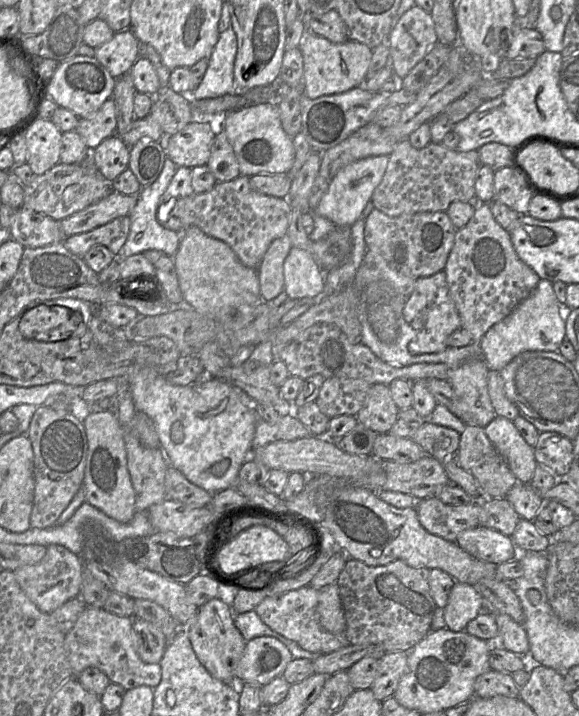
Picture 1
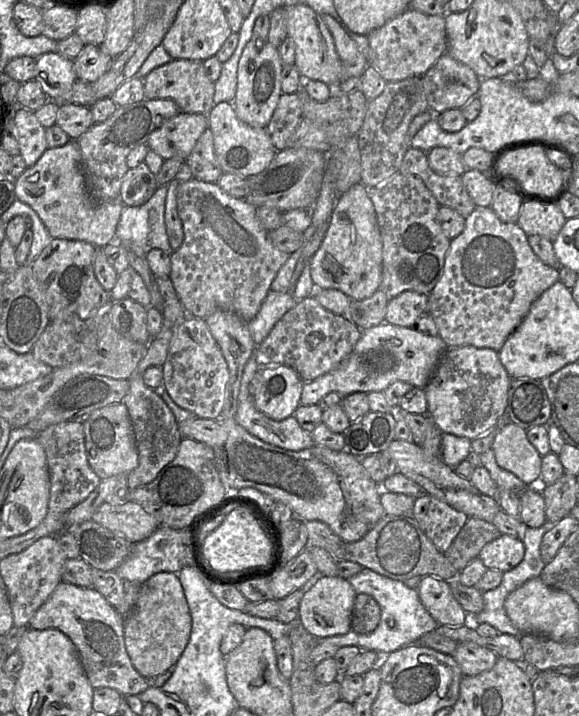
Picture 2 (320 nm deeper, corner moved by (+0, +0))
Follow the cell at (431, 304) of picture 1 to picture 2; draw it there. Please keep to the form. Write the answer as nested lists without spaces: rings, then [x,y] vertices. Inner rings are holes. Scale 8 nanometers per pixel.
[[[404,291],[389,300],[385,322],[401,327],[414,327],[418,318],[428,312],[428,294]]]

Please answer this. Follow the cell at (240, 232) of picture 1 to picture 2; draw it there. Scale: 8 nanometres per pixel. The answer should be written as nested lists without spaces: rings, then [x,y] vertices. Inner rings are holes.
[[[192,178],[180,182],[177,189],[177,211],[183,225],[181,246],[170,253],[169,278],[186,312],[206,320],[217,311],[230,311],[243,321],[250,322],[258,313],[279,269],[290,254],[278,250],[271,242],[269,231],[256,216],[256,207],[245,199],[234,198],[223,191],[217,182]]]

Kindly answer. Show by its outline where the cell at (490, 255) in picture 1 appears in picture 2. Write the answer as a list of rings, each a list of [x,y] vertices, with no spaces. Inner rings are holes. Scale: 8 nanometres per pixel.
[[[477,207],[466,217],[464,230],[450,242],[444,271],[428,295],[428,313],[447,347],[474,346],[499,351],[520,325],[533,302],[559,281],[559,269],[543,263],[533,252],[518,223],[506,223],[489,207]]]

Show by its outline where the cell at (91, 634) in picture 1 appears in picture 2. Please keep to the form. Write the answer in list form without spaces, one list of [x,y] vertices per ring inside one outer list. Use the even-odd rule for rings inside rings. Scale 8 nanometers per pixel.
[[[61,581],[35,612],[28,627],[35,630],[58,629],[67,635],[77,648],[85,674],[94,689],[108,687],[123,696],[138,695],[150,686],[150,680],[143,677],[131,663],[125,646],[124,621],[125,618],[94,588],[82,588]]]

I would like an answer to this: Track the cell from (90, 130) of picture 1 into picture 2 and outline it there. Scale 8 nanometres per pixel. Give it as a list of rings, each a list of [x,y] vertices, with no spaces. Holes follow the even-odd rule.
[[[58,103],[56,125],[64,130],[71,140],[76,140],[94,123],[89,106],[73,103]]]

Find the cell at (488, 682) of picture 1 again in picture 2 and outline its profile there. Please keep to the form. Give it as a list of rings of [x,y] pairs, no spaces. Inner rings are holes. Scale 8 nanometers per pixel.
[[[472,642],[458,643],[451,656],[464,676],[475,676],[491,670],[499,658],[493,651]]]

